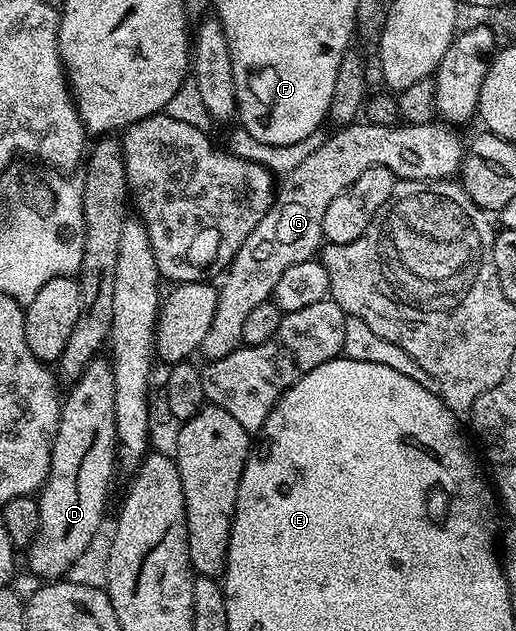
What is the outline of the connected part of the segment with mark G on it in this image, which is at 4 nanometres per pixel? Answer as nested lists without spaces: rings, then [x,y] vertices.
[[[404,122],[399,126],[360,123],[337,127],[329,140],[321,139],[314,154],[306,154],[306,159],[287,172],[281,184],[279,181],[266,218],[250,230],[246,242],[240,244],[240,249],[219,281],[218,310],[214,310],[210,330],[206,330],[206,338],[202,338],[199,350],[205,361],[221,360],[242,347],[246,317],[252,313],[254,306],[258,306],[258,302],[270,299],[274,286],[278,286],[278,278],[282,278],[290,266],[313,259],[321,251],[324,240],[322,218],[326,218],[326,209],[334,198],[358,182],[366,170],[382,166],[388,168],[397,180],[446,180],[460,171],[466,144],[463,139],[460,141],[456,133],[459,131],[447,123]]]

